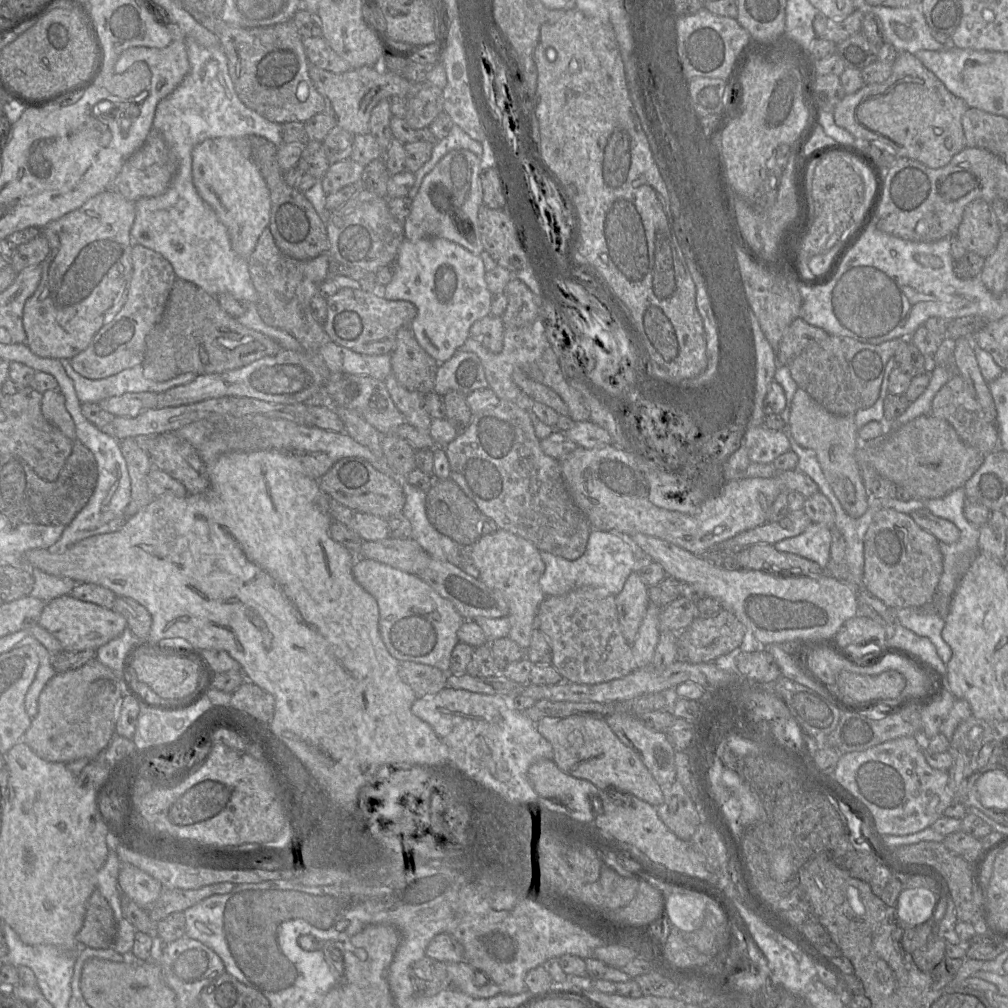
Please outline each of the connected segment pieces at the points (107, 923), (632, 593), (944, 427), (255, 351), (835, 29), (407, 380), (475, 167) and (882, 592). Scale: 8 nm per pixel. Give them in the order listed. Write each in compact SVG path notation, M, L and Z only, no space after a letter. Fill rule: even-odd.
M96 888L86 903L83 925L76 937L78 944L95 949L110 948L117 923L110 904Z
M635 570L628 576L621 592L615 596L619 625L624 638L631 645L649 606L648 589Z
M932 414L919 416L891 431L887 431L886 424L885 435L876 441L859 442L858 439L858 447L855 452L860 471L862 471L862 467L873 466L879 476L905 487L912 494L912 499L922 501L941 498L960 487L964 487L983 464L985 457L986 455L978 449L965 444L951 424Z
M177 278L161 319L147 335L141 365L145 378L164 382L187 372L206 375L234 370L281 350L275 340L247 328L225 312L216 297L192 282Z
M855 9L843 20L832 20L818 13L813 20L813 29L817 38L837 44L862 30L864 13Z
M410 327L397 331L390 356L392 373L403 387L424 395L434 391L439 363L418 344Z
M454 149L442 157L424 176L412 200L411 211L403 223L405 239L445 238L480 255L484 251L478 222L478 210L483 204L480 171L481 156L469 150Z
M892 508L874 515L864 538L863 583L866 590L890 608L928 606L943 573L943 555L935 536L919 527L910 515Z

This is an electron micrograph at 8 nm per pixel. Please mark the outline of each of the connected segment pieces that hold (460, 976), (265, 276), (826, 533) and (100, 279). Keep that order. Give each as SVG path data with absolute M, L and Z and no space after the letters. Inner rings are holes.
M465 961L446 964L450 985L473 998L491 998L501 993L495 983L475 984L476 970Z
M265 228L248 259L248 265L258 294L257 310L264 323L293 336L307 353L317 353L330 341L311 310L311 300L318 294L319 286L330 279L327 254L308 260L291 258L279 250L270 230Z
M812 523L801 534L774 544L776 550L789 552L816 562L826 570L831 546L831 532L826 525Z
M112 189L90 198L80 208L39 228L49 242L49 254L41 263L40 283L26 301L22 318L26 345L34 354L44 358L71 360L88 347L108 317L121 309L133 272L131 252L135 243L131 229L134 220L135 202Z

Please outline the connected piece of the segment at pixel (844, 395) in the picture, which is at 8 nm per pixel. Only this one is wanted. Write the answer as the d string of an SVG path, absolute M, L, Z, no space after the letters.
M830 335L821 342L809 344L787 367L798 388L807 392L828 412L839 416L855 415L859 410L872 407L878 400L886 365L895 356L902 341L893 339L874 345L850 337Z

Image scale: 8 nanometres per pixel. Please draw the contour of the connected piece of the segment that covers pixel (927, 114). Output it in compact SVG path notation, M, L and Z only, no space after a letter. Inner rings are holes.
M898 51L889 78L876 84L865 84L853 94L846 94L833 109L833 118L839 127L858 140L869 141L880 149L892 150L896 157L915 159L927 167L938 169L946 166L954 155L966 147L962 117L968 106L962 98L951 93L914 54Z

